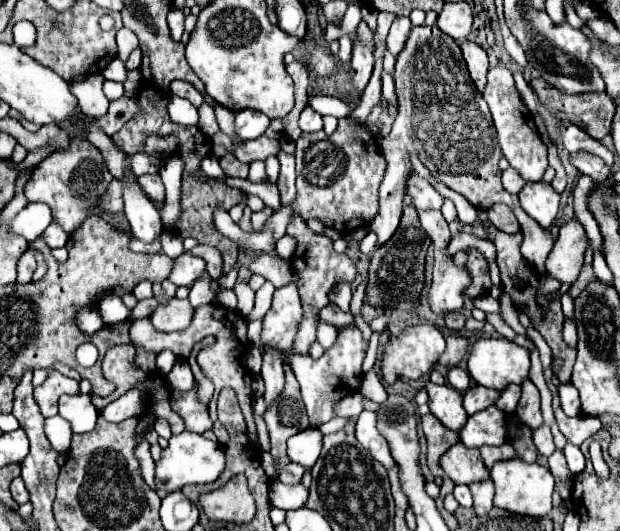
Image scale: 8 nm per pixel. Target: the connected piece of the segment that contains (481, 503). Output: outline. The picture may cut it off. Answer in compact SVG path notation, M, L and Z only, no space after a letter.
M478 481L470 485L470 491L474 495L474 511L478 515L484 515L492 507L492 497L494 497L494 485L492 481Z

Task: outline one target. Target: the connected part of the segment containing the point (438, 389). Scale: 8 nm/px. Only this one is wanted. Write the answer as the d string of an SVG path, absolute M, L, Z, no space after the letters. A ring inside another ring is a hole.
M426 381L426 391L430 395L428 407L430 411L452 431L460 431L468 419L468 413L462 407L462 393L448 387L448 385L436 385L432 381Z

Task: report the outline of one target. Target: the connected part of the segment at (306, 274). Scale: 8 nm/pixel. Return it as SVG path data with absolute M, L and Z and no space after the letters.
M294 217L288 225L288 235L292 235L298 241L296 253L292 255L292 265L298 273L298 285L300 285L300 297L302 297L302 307L304 307L304 319L298 327L298 335L294 341L294 351L298 353L308 353L312 341L316 339L316 313L328 305L328 291L336 283L352 283L356 277L356 265L346 253L336 253L332 247L332 241L324 235L316 235L308 229L306 221L302 217Z

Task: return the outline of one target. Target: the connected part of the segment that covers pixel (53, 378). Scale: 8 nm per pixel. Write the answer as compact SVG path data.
M54 371L40 387L34 389L34 399L44 417L58 415L58 399L64 393L70 393L70 395L78 393L78 381L68 379L58 371Z

